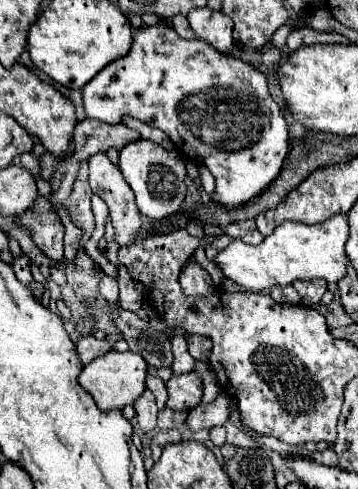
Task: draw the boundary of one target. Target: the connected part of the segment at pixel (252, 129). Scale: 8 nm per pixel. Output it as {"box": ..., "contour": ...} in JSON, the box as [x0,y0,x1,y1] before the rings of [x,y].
{"box":[82,25,290,209],"contour":[[[166,25],[136,29],[130,53],[106,65],[82,87],[82,103],[86,117],[90,119],[118,125],[122,123],[122,117],[128,115],[164,131],[190,161],[198,161],[210,169],[216,179],[212,201],[228,209],[238,209],[262,195],[264,189],[278,177],[290,147],[286,119],[278,103],[272,99],[268,79],[262,71],[234,55],[220,53],[200,39],[186,41]]]}

